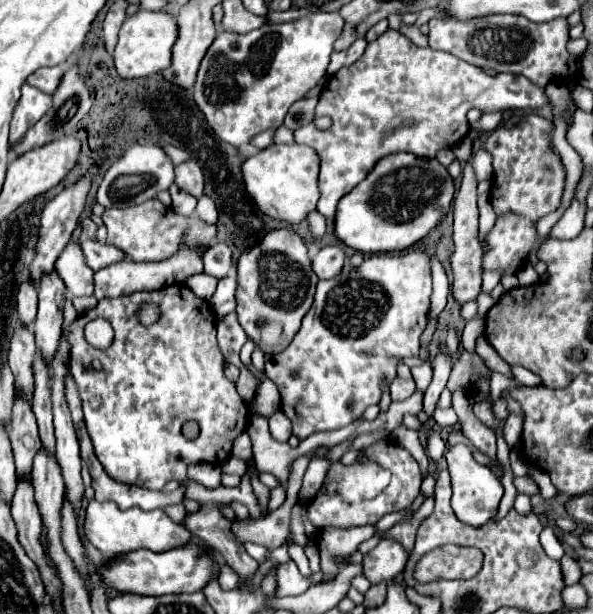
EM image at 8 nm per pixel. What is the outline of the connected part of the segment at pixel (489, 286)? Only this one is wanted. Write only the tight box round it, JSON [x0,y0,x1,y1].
[481,270,502,293]

